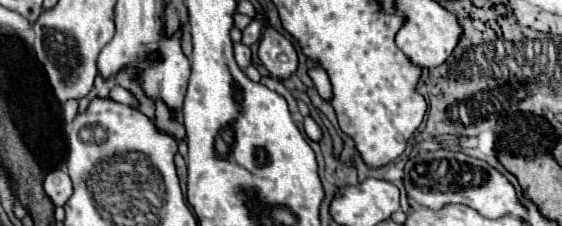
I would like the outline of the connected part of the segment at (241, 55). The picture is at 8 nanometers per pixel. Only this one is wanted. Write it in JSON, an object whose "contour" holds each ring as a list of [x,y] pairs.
{"contour":[[[233,43],[233,51],[235,51],[237,65],[245,71],[249,67],[249,63],[251,63],[251,51],[249,51],[249,47],[243,45],[243,43]]]}

